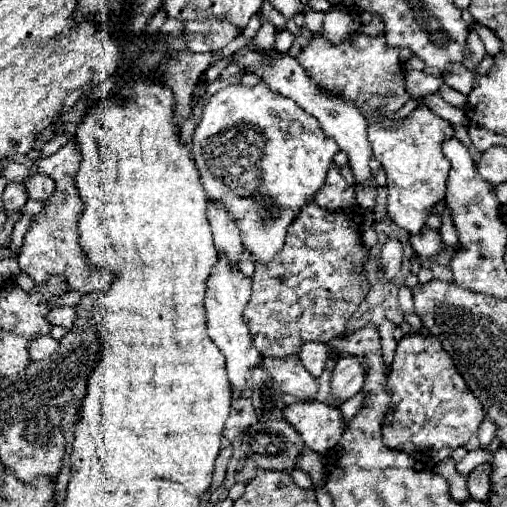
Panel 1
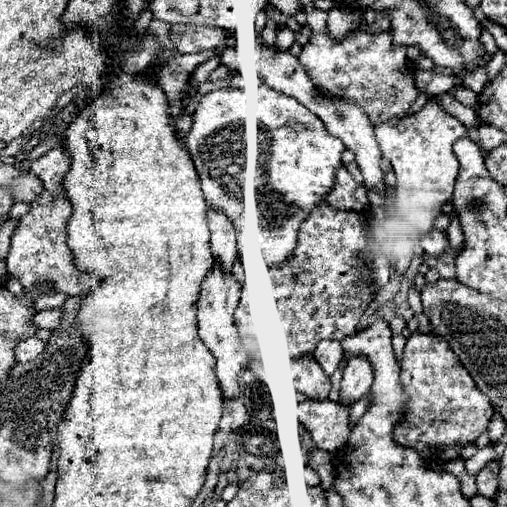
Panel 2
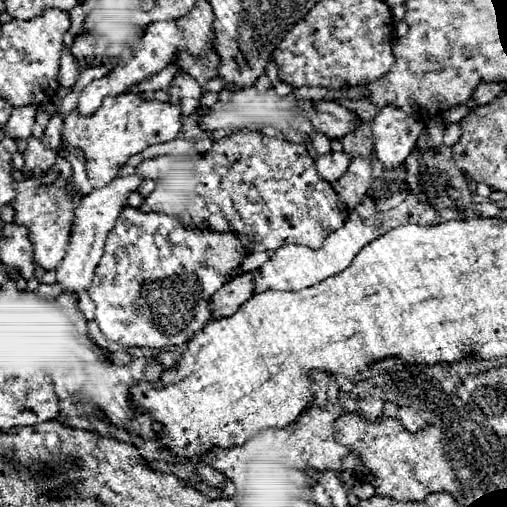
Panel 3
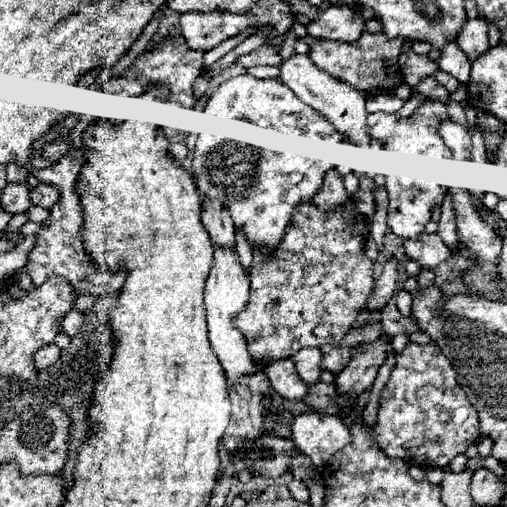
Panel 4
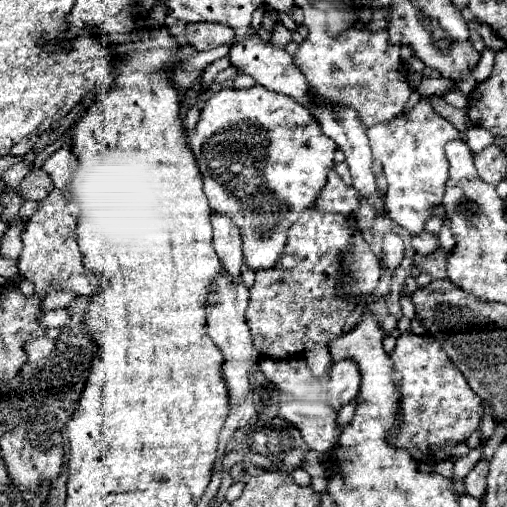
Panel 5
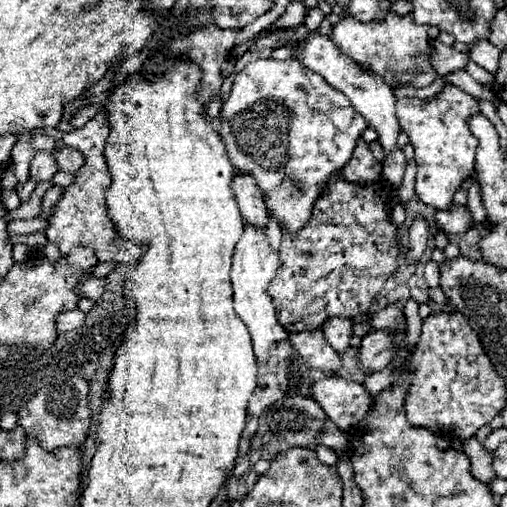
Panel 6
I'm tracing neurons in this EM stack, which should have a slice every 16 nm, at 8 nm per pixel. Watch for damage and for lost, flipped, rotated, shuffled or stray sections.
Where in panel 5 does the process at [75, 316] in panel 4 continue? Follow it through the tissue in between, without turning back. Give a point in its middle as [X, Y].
[56, 319]

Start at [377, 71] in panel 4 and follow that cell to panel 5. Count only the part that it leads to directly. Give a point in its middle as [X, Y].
[363, 71]

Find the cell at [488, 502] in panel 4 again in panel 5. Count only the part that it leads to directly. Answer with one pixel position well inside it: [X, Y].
[476, 482]

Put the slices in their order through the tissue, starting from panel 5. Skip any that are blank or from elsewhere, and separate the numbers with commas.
5, 2, 1, 6, 3, 4

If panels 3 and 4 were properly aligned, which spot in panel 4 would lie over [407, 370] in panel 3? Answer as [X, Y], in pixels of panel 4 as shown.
[92, 368]

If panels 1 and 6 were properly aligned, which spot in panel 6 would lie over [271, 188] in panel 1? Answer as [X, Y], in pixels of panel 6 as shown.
[298, 163]

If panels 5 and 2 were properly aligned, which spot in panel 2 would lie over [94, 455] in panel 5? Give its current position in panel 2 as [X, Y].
[83, 457]

